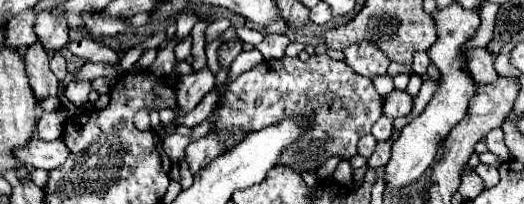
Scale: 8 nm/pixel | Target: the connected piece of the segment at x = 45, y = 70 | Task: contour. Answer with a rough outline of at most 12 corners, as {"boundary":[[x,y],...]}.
{"boundary":[[41,43],[27,49],[29,83],[37,99],[57,95],[59,81],[49,69]]}

